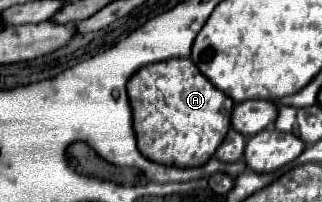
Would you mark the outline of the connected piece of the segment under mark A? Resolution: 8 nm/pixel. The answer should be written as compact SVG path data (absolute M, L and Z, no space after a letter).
M168 59L142 67L128 81L128 97L134 113L134 131L138 139L138 149L144 157L154 163L174 165L174 167L198 167L214 157L222 139L230 131L230 115L234 101L212 87L212 83L194 67L190 59Z

